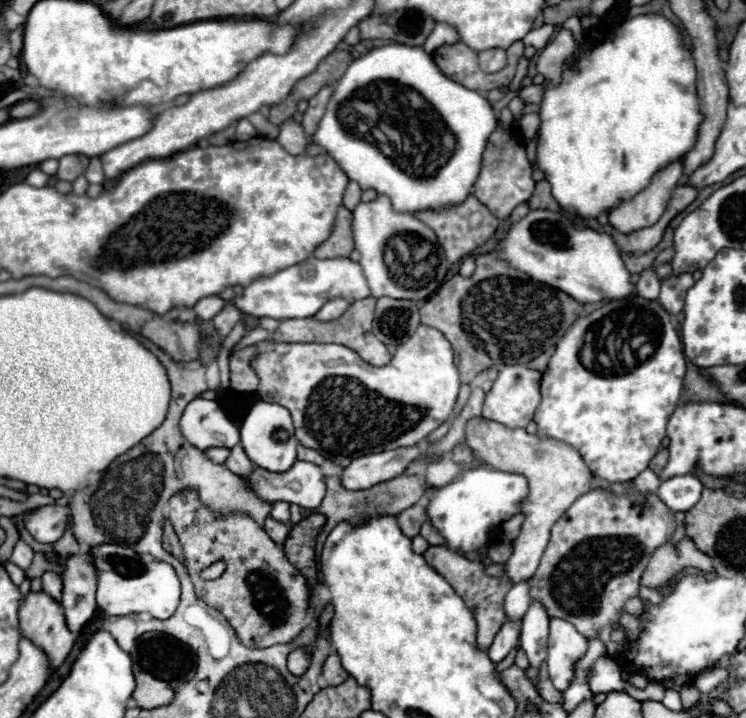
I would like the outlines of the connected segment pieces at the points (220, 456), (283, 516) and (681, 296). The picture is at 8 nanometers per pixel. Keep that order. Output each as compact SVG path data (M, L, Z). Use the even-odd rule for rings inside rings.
M207 448L207 450L203 450L203 454L215 464L223 464L229 456L229 450L227 448Z
M275 502L271 516L279 522L289 522L289 504L287 502Z
M683 272L679 276L671 274L661 282L661 294L659 294L659 302L663 304L663 308L669 314L679 314L683 310L683 302L685 302L685 294L687 290L695 284L695 278L689 272Z

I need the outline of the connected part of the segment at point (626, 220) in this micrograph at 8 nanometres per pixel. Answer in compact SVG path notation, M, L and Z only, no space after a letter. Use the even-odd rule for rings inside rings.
M675 160L655 172L651 184L637 192L631 200L621 200L609 212L609 222L621 232L633 232L651 226L663 214L667 200L683 178L683 160Z

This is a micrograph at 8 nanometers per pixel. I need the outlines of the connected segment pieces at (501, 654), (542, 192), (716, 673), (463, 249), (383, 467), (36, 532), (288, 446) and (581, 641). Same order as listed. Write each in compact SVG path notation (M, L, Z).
M505 622L503 628L499 630L499 634L495 636L491 648L487 650L489 658L499 664L517 644L519 644L519 632L521 632L521 624L519 622Z
M547 180L537 182L537 188L535 188L533 196L529 198L529 206L531 206L531 210L537 210L537 208L545 208L545 210L553 210L553 212L563 210L557 204L557 200L551 196L551 186L547 184Z
M715 668L715 670L709 670L709 672L703 672L699 676L699 680L695 680L695 686L701 690L701 692L711 692L715 688L719 688L719 684L725 682L725 676L721 674L721 668Z
M471 194L463 204L451 206L451 208L437 208L437 210L427 210L427 212L413 212L415 218L423 220L439 238L439 244L445 250L445 256L449 262L459 262L463 256L467 256L471 250L475 250L479 244L489 240L495 230L499 220L491 216L491 212L479 204L479 200Z
M395 448L379 454L367 454L353 460L341 474L341 484L347 490L367 490L379 482L391 480L405 472L405 468L419 458L419 448Z
M59 504L41 506L25 514L23 524L25 524L25 530L37 542L53 544L65 534L67 524L69 524L69 514L71 514L69 506L59 506Z
M257 400L249 408L249 412L241 424L241 446L243 446L245 454L249 456L249 460L257 466L271 470L271 472L289 470L293 466L293 462L297 460L299 442L295 440L295 428L293 428L291 414L287 412L287 408L283 408L279 404Z
M551 618L547 638L547 666L553 686L565 690L573 678L575 662L587 652L587 638L571 622Z

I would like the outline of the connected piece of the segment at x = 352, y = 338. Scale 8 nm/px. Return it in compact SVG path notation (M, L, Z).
M369 296L365 300L355 300L351 306L345 310L345 314L337 320L331 322L319 322L315 318L303 318L303 320L281 320L277 332L273 332L271 340L275 342L333 342L333 344L343 344L357 352L365 362L373 366L385 366L391 360L391 354L387 346L381 340L375 340L375 334L371 332L371 322L373 322L373 312L375 312L375 298Z

